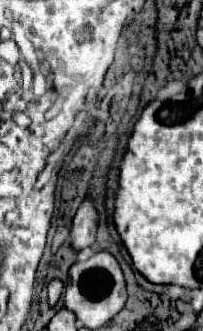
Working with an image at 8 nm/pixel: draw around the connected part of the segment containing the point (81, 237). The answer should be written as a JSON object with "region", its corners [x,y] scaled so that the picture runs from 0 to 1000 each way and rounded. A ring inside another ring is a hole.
{"region":[[[414,604],[404,622],[384,628],[365,665],[355,665],[355,689],[345,689],[345,743],[374,755],[374,761],[404,761],[414,749],[433,749],[463,719],[473,719],[473,671],[483,671],[483,653],[473,653],[473,634],[453,622],[443,604]]]}

